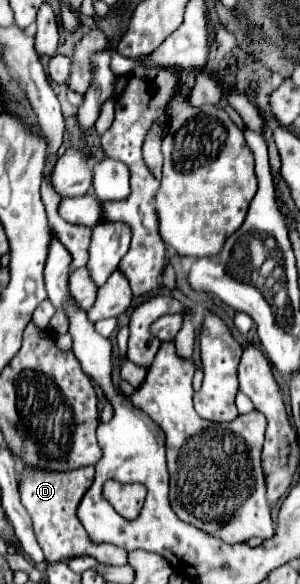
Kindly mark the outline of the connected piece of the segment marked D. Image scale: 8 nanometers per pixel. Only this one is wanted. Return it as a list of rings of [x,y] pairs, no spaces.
[[[19,467],[19,497],[21,505],[27,509],[37,543],[45,553],[47,563],[59,563],[81,555],[93,555],[101,563],[125,565],[127,553],[117,549],[115,545],[93,545],[83,529],[83,525],[75,517],[77,501],[81,501],[85,489],[89,489],[93,481],[93,467],[77,467],[73,471],[47,471],[35,467]]]

